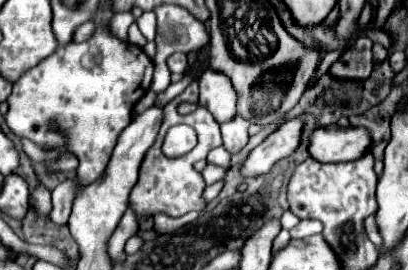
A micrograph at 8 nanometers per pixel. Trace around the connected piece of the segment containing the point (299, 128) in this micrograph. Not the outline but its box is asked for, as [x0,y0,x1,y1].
[241,117,303,177]

